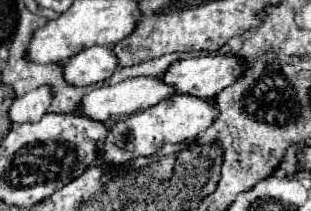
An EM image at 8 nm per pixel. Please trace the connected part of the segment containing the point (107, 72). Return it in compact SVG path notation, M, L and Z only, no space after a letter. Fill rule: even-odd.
M93 46L73 56L63 66L63 76L71 86L91 86L111 78L115 68L117 58L113 50L105 46Z

